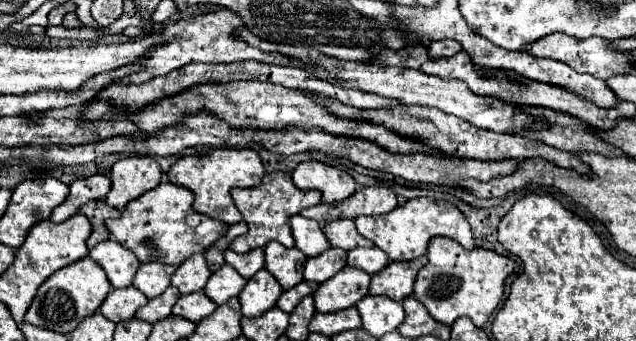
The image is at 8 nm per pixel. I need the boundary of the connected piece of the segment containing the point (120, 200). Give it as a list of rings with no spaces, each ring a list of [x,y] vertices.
[[[129,156],[121,158],[111,166],[111,192],[107,204],[123,210],[133,198],[155,188],[161,182],[161,168],[151,156]]]

